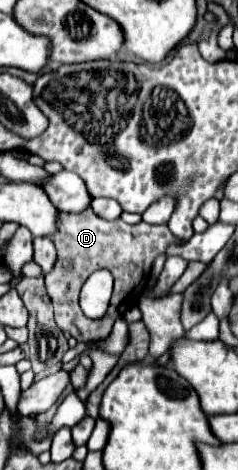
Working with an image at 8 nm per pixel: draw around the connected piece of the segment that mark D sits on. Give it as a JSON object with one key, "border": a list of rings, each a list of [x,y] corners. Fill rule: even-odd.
{"border":[[[91,209],[83,213],[61,213],[59,215],[59,231],[53,237],[57,247],[57,263],[51,273],[45,275],[45,287],[55,307],[55,321],[57,327],[65,333],[71,333],[73,339],[79,343],[103,339],[109,335],[115,319],[123,317],[123,313],[139,303],[143,289],[149,279],[149,271],[157,255],[167,253],[167,247],[181,245],[179,239],[175,239],[167,225],[149,225],[149,223],[137,223],[127,225],[123,219],[105,221],[97,217]],[[97,269],[109,269],[115,277],[115,289],[111,297],[111,305],[101,319],[89,319],[83,315],[79,307],[79,291],[89,273]]]}

